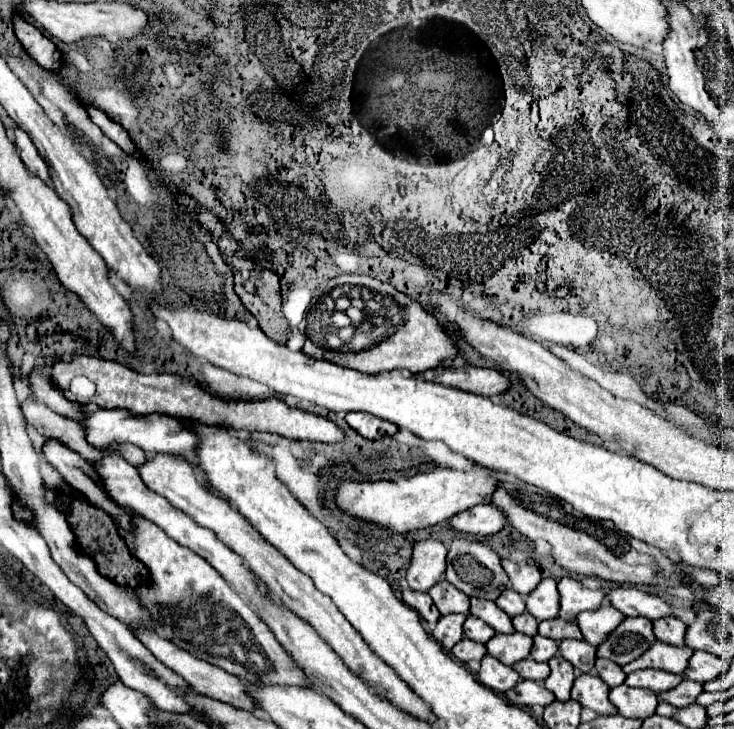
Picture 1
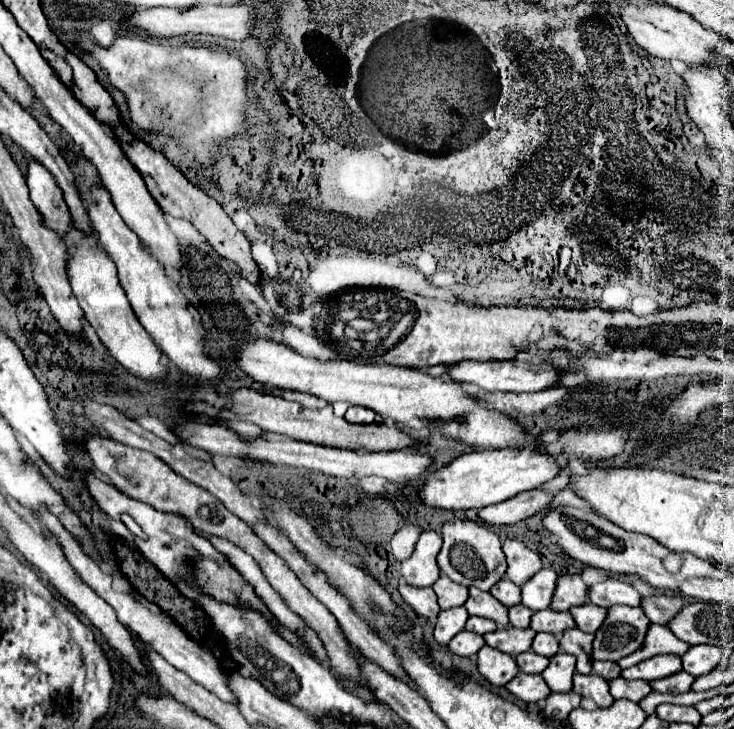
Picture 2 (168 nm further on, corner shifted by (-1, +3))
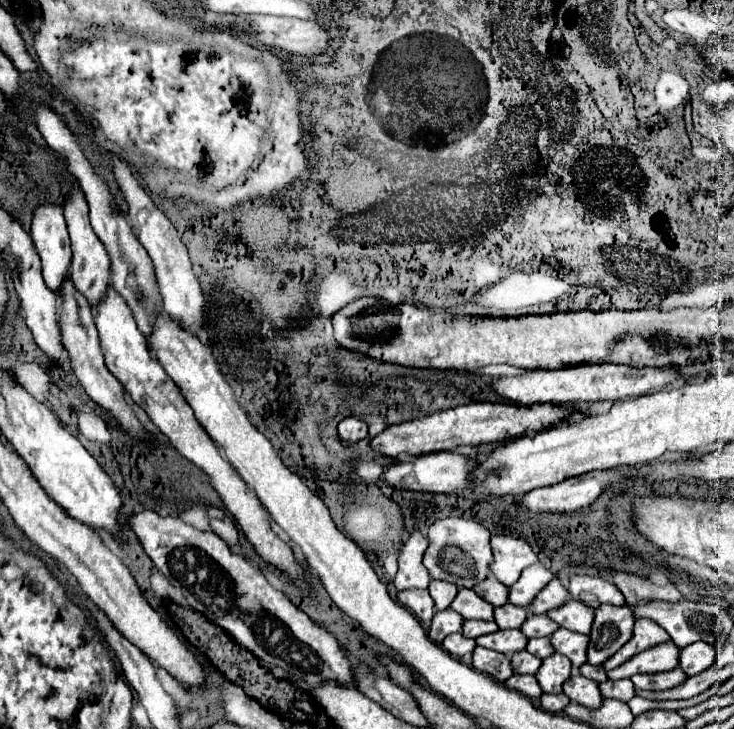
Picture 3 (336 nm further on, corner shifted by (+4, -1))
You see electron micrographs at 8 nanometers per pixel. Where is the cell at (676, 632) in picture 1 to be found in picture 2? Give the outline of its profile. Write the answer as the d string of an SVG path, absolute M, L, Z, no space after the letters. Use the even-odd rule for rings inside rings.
M659 595L659 597L643 597L641 609L645 611L645 615L649 617L651 623L657 625L669 625L677 613L683 609L683 599L681 597L667 597L667 595Z

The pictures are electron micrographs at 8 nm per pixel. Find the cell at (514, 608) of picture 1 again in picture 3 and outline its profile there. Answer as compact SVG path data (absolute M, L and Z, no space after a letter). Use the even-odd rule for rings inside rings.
M488 575L484 581L474 585L474 593L480 595L482 599L486 599L494 607L500 607L508 601L508 587L502 585L500 581L496 581L492 575Z

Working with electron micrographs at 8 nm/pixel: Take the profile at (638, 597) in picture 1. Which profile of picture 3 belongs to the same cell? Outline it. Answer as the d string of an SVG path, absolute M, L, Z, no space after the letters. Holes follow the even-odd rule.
M572 575L568 583L568 593L572 599L582 601L590 607L598 607L602 603L612 605L624 605L624 595L616 585L602 577L590 577L590 575Z

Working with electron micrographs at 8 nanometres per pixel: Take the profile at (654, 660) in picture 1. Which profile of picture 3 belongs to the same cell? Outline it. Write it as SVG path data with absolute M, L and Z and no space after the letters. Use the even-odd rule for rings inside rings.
M644 617L636 619L636 623L634 623L634 635L628 641L628 645L620 647L620 651L616 651L608 661L604 661L602 667L606 671L610 671L610 669L622 665L624 661L628 661L628 657L632 657L632 655L636 655L636 653L640 653L640 651L644 651L644 649L648 649L652 645L664 643L668 639L670 639L668 633L660 625L656 625L652 619L644 619Z

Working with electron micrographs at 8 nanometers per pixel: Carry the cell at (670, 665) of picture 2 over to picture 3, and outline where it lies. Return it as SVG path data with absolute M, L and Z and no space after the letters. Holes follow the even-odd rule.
M666 641L660 645L654 645L646 649L644 653L638 653L636 657L630 657L624 661L624 665L608 671L608 679L618 681L632 677L636 673L658 673L658 671L672 671L678 667L678 653L680 649L672 645L674 641Z

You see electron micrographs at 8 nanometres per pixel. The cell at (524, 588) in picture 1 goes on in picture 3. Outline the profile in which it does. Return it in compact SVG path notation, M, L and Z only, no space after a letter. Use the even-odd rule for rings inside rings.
M496 535L490 539L490 545L494 553L490 571L506 587L510 587L526 567L536 563L534 551L522 539L514 539L508 535Z

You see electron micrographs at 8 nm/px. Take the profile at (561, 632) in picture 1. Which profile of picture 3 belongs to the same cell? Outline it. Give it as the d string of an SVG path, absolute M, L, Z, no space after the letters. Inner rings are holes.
M528 615L528 619L520 627L520 631L528 639L532 639L532 637L550 637L556 629L558 629L558 625L552 619L548 619L546 615Z

